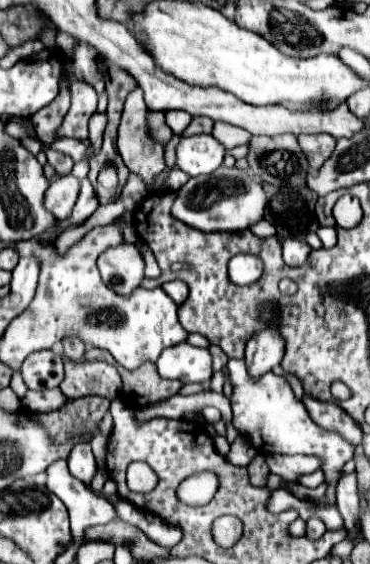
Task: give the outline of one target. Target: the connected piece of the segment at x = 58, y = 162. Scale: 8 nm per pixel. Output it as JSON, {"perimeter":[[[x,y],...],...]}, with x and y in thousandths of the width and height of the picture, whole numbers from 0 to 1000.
{"perimeter":[[[127,264],[122,271],[127,271],[132,289],[149,296],[154,310],[181,310],[181,307],[192,303],[192,296],[197,296],[197,282],[192,282],[186,275],[176,275],[176,271],[154,271],[154,268],[138,268],[138,264]]]}

